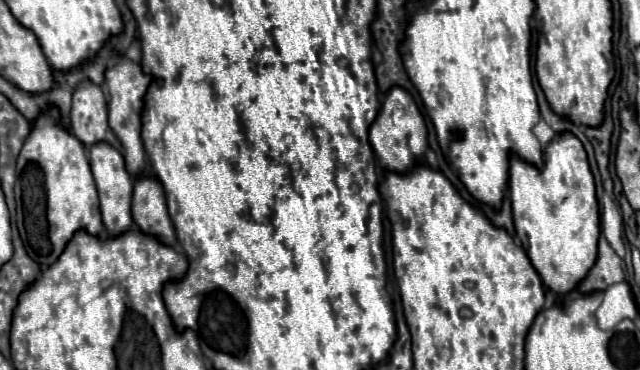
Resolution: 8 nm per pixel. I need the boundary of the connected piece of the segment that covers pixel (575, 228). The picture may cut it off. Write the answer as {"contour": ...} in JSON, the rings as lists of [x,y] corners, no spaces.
{"contour":[[[571,133],[555,135],[545,151],[543,169],[535,169],[517,157],[511,157],[509,197],[515,231],[535,271],[549,291],[559,299],[565,297],[595,265],[597,239],[601,235],[595,181],[581,141]]]}

